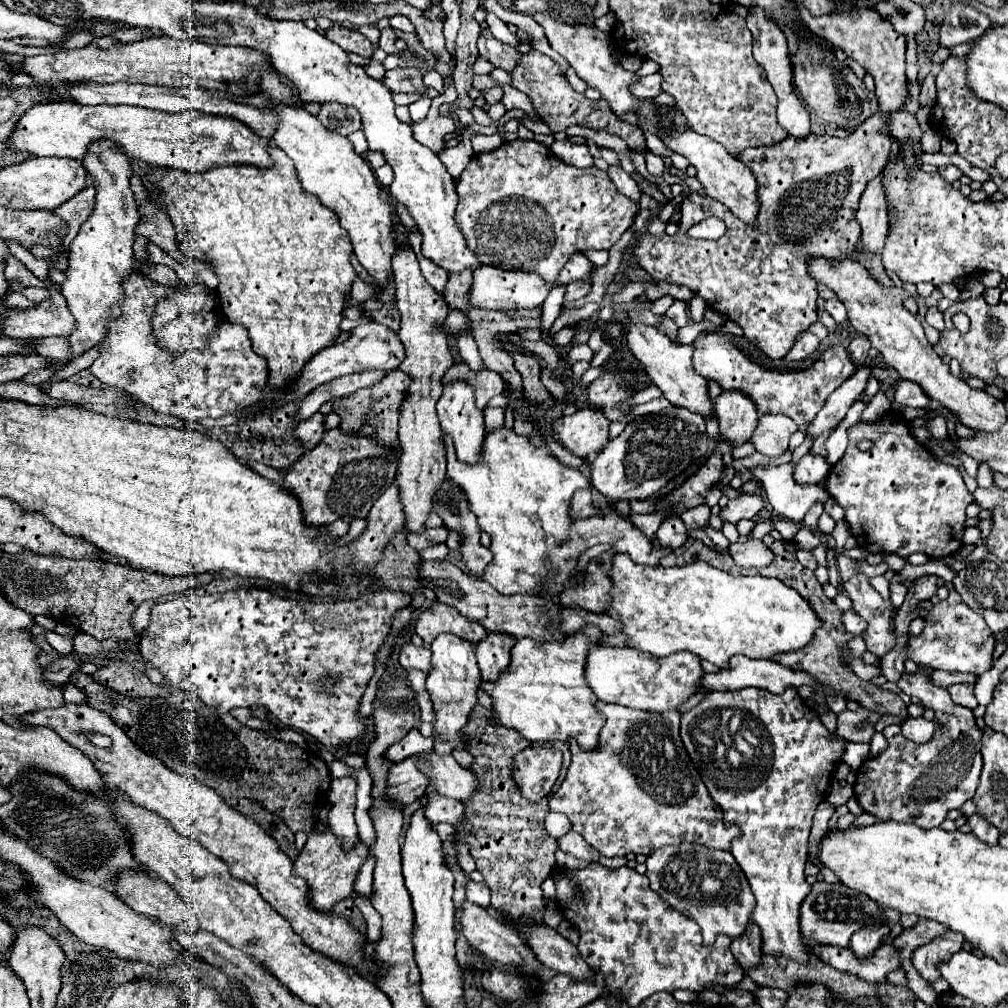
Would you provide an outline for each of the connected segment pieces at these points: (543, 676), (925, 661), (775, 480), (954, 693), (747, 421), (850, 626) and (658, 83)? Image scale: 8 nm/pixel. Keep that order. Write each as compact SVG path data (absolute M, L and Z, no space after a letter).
M588 625L576 635L568 635L564 643L538 643L534 639L518 639L512 649L512 661L506 673L494 683L484 683L482 689L494 701L494 717L502 725L518 729L532 743L568 743L576 739L586 751L598 747L598 733L604 725L602 713L596 711L598 697L586 685L586 657L600 643L602 631Z
M950 591L950 597L934 605L926 615L926 629L916 639L910 639L908 657L914 663L932 669L946 669L946 671L962 671L982 675L994 663L994 645L996 639L992 631L986 627L984 619L976 615L956 591Z
M812 441L802 443L796 451L790 463L780 467L754 467L754 475L760 479L766 499L772 505L772 509L794 523L802 523L804 515L816 505L826 503L828 493L820 485L798 485L794 481L794 465L802 459L802 455L808 453Z
M960 683L960 685L950 685L948 691L950 691L950 697L962 705L962 707L968 707L968 709L976 709L976 697L972 693L974 685L972 683Z
M724 391L716 401L716 421L720 427L720 443L728 443L732 449L748 443L754 435L758 413L744 393Z
M846 611L844 617L842 617L842 621L844 621L846 631L850 631L852 635L860 635L862 637L864 631L868 629L868 623L858 613L854 613L854 611Z
M654 73L654 75L642 77L630 89L632 89L632 93L636 97L656 97L656 95L662 93L662 75L660 73Z

